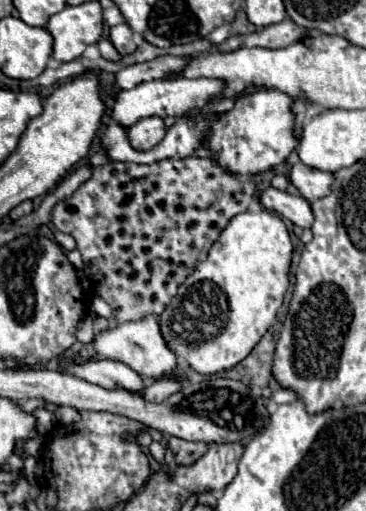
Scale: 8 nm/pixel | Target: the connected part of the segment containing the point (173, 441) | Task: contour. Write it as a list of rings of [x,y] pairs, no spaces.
[[[170,437],[168,439],[168,449],[174,453],[174,459],[176,459],[178,465],[192,465],[192,463],[196,463],[196,459],[206,455],[208,445],[206,443],[192,443],[192,441]]]

